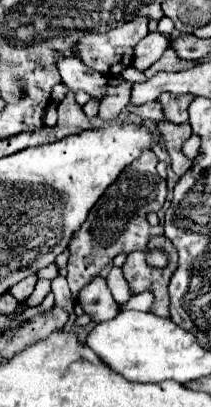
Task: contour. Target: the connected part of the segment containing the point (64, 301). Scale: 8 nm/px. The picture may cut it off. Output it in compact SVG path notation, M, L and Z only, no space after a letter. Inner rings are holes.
M55 278L53 282L51 282L51 290L53 290L53 294L55 294L55 304L59 306L59 308L63 308L65 312L69 312L69 314L73 314L75 312L75 300L73 300L73 294L71 294L71 290L69 290L69 286L67 286L67 280L65 278Z

